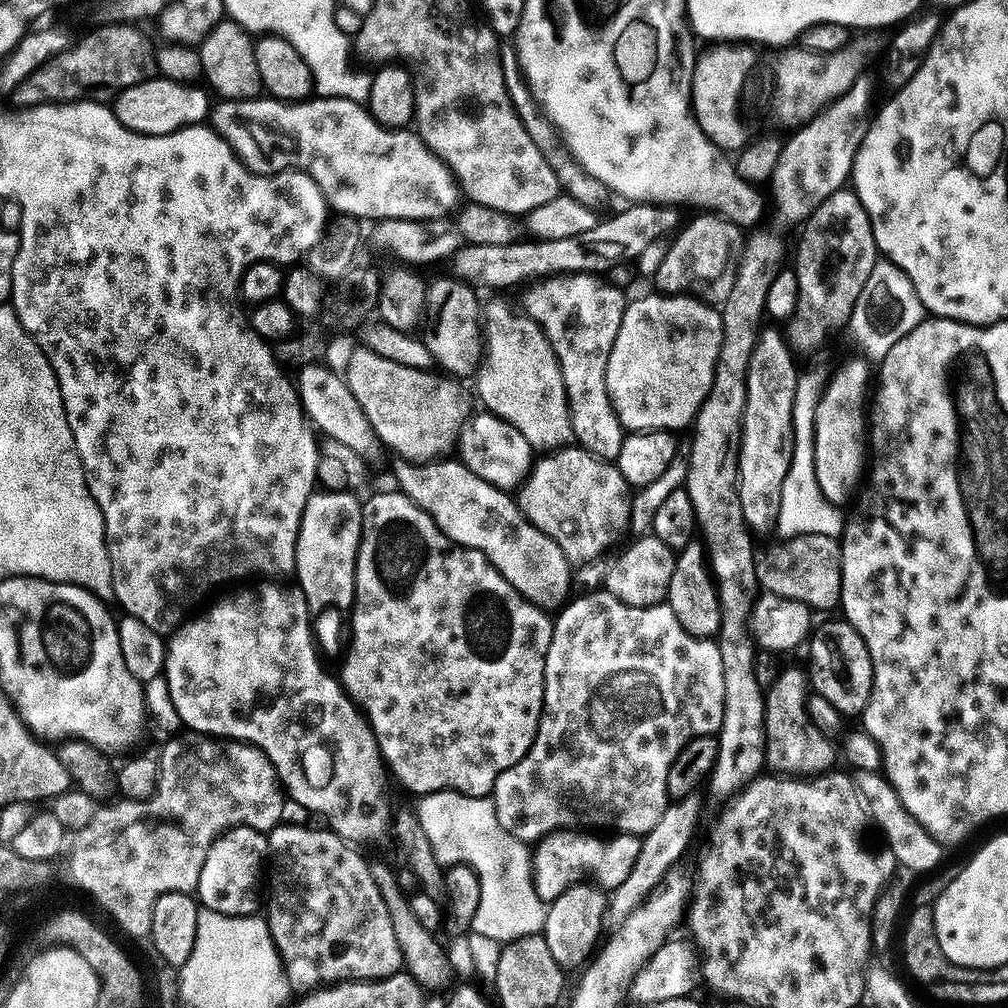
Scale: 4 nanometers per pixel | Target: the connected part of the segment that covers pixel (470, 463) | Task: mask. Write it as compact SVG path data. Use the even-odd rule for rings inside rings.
M487 410L481 413L481 416L473 415L461 433L458 445L459 459L471 472L478 474L495 488L519 489L533 469L534 450L530 442L526 442L526 438L522 438L522 434L518 434L514 426L510 426L510 422L492 415Z

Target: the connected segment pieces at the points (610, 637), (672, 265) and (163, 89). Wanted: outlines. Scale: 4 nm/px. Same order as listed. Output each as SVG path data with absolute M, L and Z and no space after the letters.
M607 590L588 592L585 596L569 599L559 609L552 625L550 650L546 654L546 670L544 671L544 709L540 715L540 725L536 731L530 750L510 770L500 772L496 784L492 787L490 799L496 808L498 820L514 838L523 842L534 842L547 833L555 830L588 830L591 824L600 828L612 828L617 833L643 834L656 825L658 818L667 810L670 797L666 790L666 774L670 770L670 762L678 758L682 746L699 736L716 736L722 726L724 717L724 695L726 682L722 670L722 654L720 645L715 639L691 636L674 618L674 610L670 610L667 602L630 608L626 602L614 598Z
M720 214L696 215L700 216L694 217L684 229L681 227L675 233L676 241L667 245L665 257L662 258L654 277L654 283L660 287L657 289L661 293L669 296L687 294L708 298L728 268L728 259L732 256L732 240L741 239L741 229Z
M163 78L155 79L141 79L140 83L119 89L115 93L114 111L122 126L126 126L132 132L141 132L143 136L161 136L176 132L179 128L199 125L203 121L200 119L209 115L209 93L203 87L200 89L200 86L179 84Z

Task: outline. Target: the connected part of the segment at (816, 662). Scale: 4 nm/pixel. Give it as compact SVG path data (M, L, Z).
M843 618L828 620L819 628L811 633L812 657L806 663L811 691L830 702L841 717L859 717L872 693L872 659L866 642Z

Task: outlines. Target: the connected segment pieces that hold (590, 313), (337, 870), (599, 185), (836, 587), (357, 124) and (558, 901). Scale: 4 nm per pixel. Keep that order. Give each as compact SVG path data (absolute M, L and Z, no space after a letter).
M576 270L571 274L552 274L540 278L524 296L523 311L544 331L544 337L550 342L554 354L560 363L562 378L568 395L570 422L574 426L575 443L592 457L599 460L615 461L622 450L622 442L626 429L620 424L618 414L612 408L606 390L606 362L610 358L610 350L614 346L614 338L618 338L618 326L622 326L622 314L626 307L626 299L612 284L591 276L591 271Z
M281 822L266 836L268 901L264 904L262 916L267 921L268 934L280 956L288 987L296 994L309 994L325 986L345 982L385 980L402 968L391 916L370 876L369 861L363 860L356 853L359 851L337 832L319 827L307 828L304 824Z
M501 43L500 61L502 62L502 70L506 78L506 90L510 94L514 110L518 114L522 126L526 126L526 134L530 134L530 138L534 138L534 142L541 150L547 150L548 164L552 167L554 174L558 178L561 193L567 194L578 202L582 202L582 206L586 208L600 210L600 207L610 199L608 187L602 182L598 182L593 176L586 174L580 164L577 164L561 147L557 146L557 148L548 149L553 146L554 142L557 143L557 133L554 131L552 124L549 123L544 114L537 108L532 92L529 91L527 84L524 83L524 76L520 71L520 63L516 61L516 49L511 43Z
M806 534L805 536L789 536L779 541L765 556L759 557L756 565L756 578L759 587L764 592L773 592L775 596L782 596L787 600L798 600L808 608L836 608L842 594L842 554L840 541L835 536L826 534Z
M326 96L323 98L309 98L303 102L285 102L271 98L257 98L255 100L225 100L219 101L220 105L213 107L210 112L210 127L236 152L236 157L252 172L261 172L263 176L275 176L278 172L295 170L305 172L316 185L319 186L325 197L330 198L330 204L337 208L337 213L352 216L365 216L368 222L378 220L419 220L429 222L435 216L440 216L458 197L458 185L448 168L420 140L415 131L393 130L384 128L369 114L363 103L347 100L341 96Z
M581 882L558 894L547 905L542 935L546 946L550 946L550 954L554 954L554 962L558 962L560 968L579 969L589 963L590 957L601 943L600 931L605 931L606 928L604 910L608 901L609 897L600 888L588 882Z

